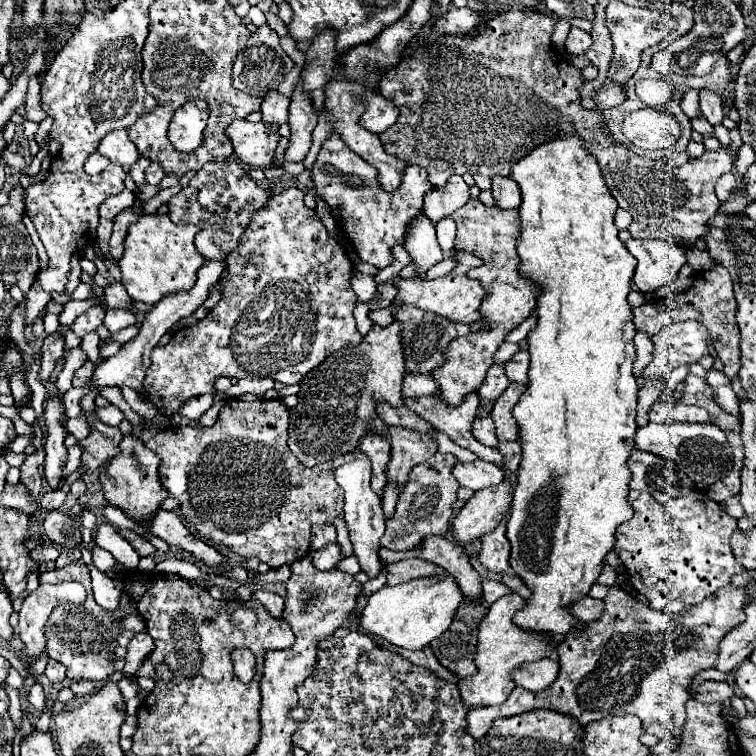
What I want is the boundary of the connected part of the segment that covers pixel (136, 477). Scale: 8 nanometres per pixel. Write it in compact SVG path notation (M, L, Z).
M124 435L120 443L120 455L116 455L104 467L106 471L100 471L100 481L104 487L106 501L112 507L120 509L136 525L144 525L152 521L152 517L156 515L156 509L160 509L164 499L168 497L166 489L158 479L158 465L160 465L160 457L150 449L146 449L146 445L138 439L138 435Z

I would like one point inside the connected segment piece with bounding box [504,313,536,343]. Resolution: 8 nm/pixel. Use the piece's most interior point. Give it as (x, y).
(516, 335)

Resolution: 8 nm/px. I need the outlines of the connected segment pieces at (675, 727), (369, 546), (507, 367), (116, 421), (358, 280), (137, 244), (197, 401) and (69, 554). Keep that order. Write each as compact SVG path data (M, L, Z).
M726 585L718 589L712 597L704 599L700 605L686 609L684 613L670 615L656 611L644 603L638 603L632 595L628 595L620 587L610 587L608 597L604 599L604 613L594 623L584 623L580 633L570 631L566 639L556 647L560 655L560 675L552 687L530 693L526 689L514 689L510 697L494 707L478 707L468 711L468 733L474 739L480 739L488 733L490 725L498 717L514 717L532 709L550 709L562 715L576 717L576 721L586 727L592 721L600 721L606 715L636 715L642 721L646 733L656 735L658 739L672 739L680 737L682 727L686 723L685 704L690 699L688 685L690 681L704 669L714 669L719 653L719 644L722 637L732 631L734 627L744 623L744 601L746 601L744 587L736 589Z
M356 449L354 461L346 463L336 469L336 481L346 493L346 505L344 505L344 519L346 527L350 533L350 541L354 547L354 555L360 563L360 569L370 577L378 577L382 571L382 563L378 561L378 549L380 549L380 537L384 535L384 513L382 513L382 503L380 497L370 489L370 463L368 457Z
M518 351L508 363L504 363L504 373L510 381L526 383L528 381L528 351Z
M114 405L100 407L98 413L100 413L100 419L102 419L106 425L114 425L114 427L120 425L120 421L124 419L124 413L122 413L118 407L114 407Z
M356 271L354 277L350 279L350 285L352 285L360 303L368 303L374 299L374 275L366 275L366 273Z
M142 215L134 225L130 225L124 237L124 253L118 261L122 285L128 295L146 305L156 305L168 293L192 289L196 283L196 271L204 263L204 257L200 257L194 245L196 233L196 225L172 223L168 215Z
M200 395L200 397L188 399L188 401L178 409L178 413L184 415L186 419L198 421L210 407L212 407L212 395Z
M63 548L55 564L57 568L62 568L67 564L79 561L81 557L79 548Z

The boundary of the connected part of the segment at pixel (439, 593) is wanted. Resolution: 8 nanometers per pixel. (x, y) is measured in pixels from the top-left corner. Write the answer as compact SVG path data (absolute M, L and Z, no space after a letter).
M420 577L418 581L408 581L400 585L384 585L376 591L362 611L360 629L380 635L404 649L424 649L444 631L448 631L452 617L462 601L460 587L450 577Z

